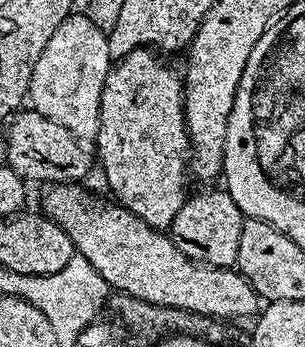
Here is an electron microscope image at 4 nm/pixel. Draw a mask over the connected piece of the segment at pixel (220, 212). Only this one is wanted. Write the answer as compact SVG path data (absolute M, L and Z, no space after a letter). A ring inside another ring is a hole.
M226 190L201 192L197 196L192 195L188 198L181 206L181 210L177 210L177 218L173 218L169 235L177 250L181 250L181 254L194 260L196 264L210 264L213 268L229 268L235 264L237 258L237 246L241 242L244 219L243 211L239 209L237 202L233 202L233 198Z

